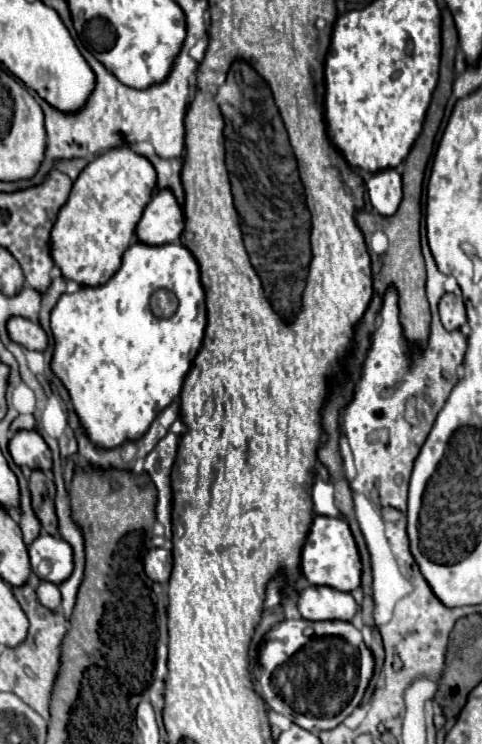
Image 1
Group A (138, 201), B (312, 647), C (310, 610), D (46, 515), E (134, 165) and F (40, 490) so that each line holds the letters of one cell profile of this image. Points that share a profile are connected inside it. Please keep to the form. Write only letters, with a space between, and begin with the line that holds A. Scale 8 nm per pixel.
A E
B
C
D F

